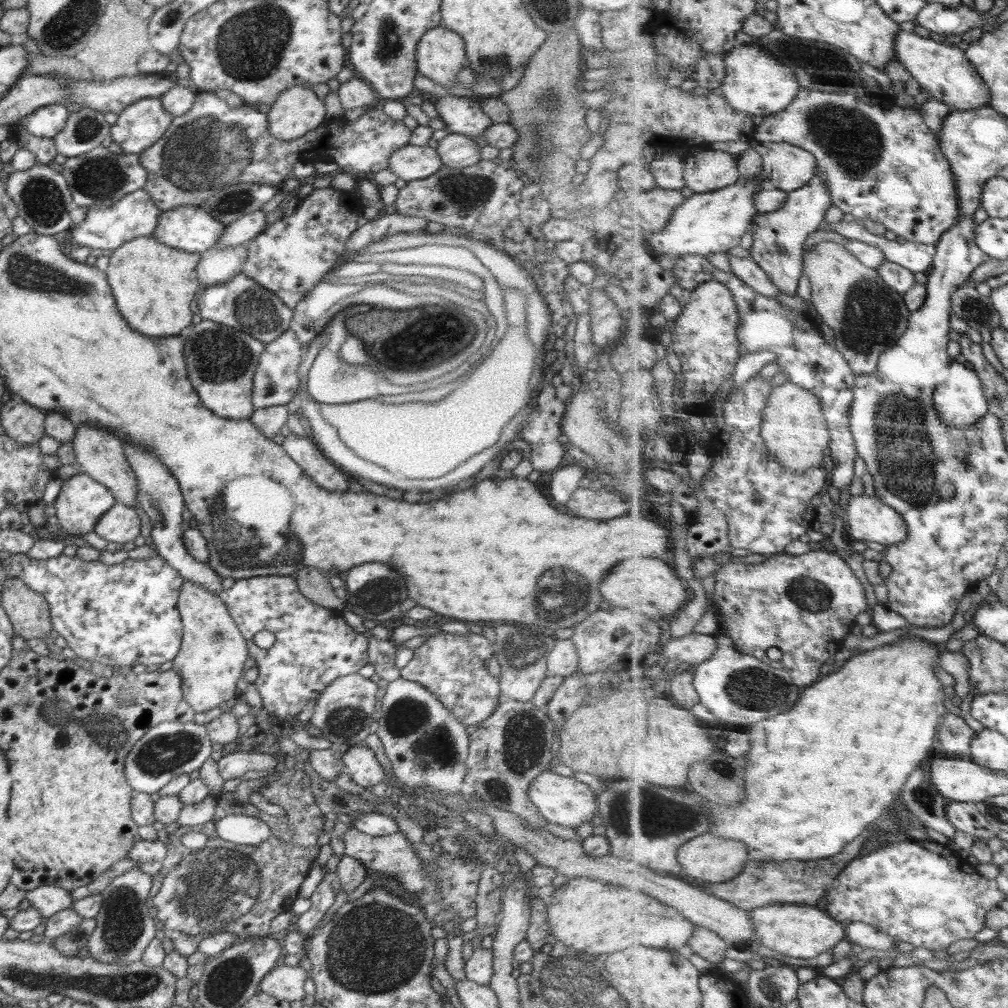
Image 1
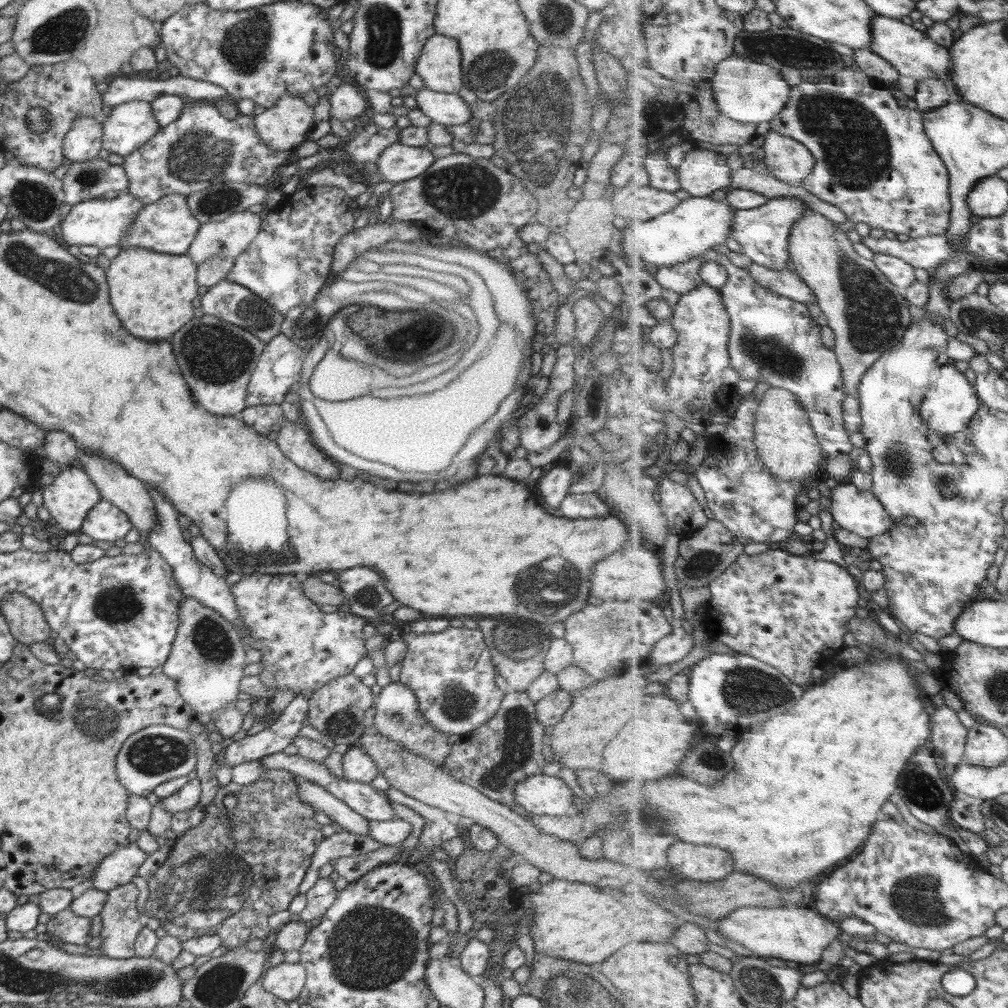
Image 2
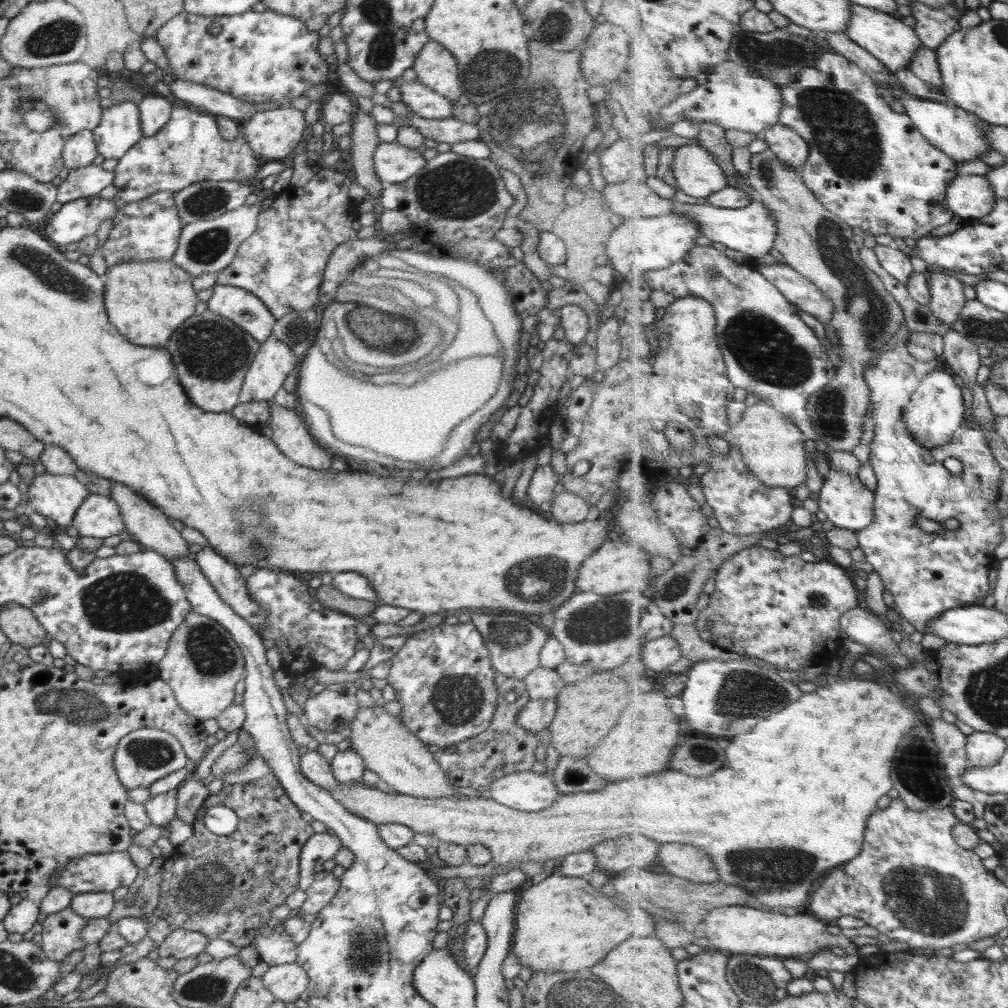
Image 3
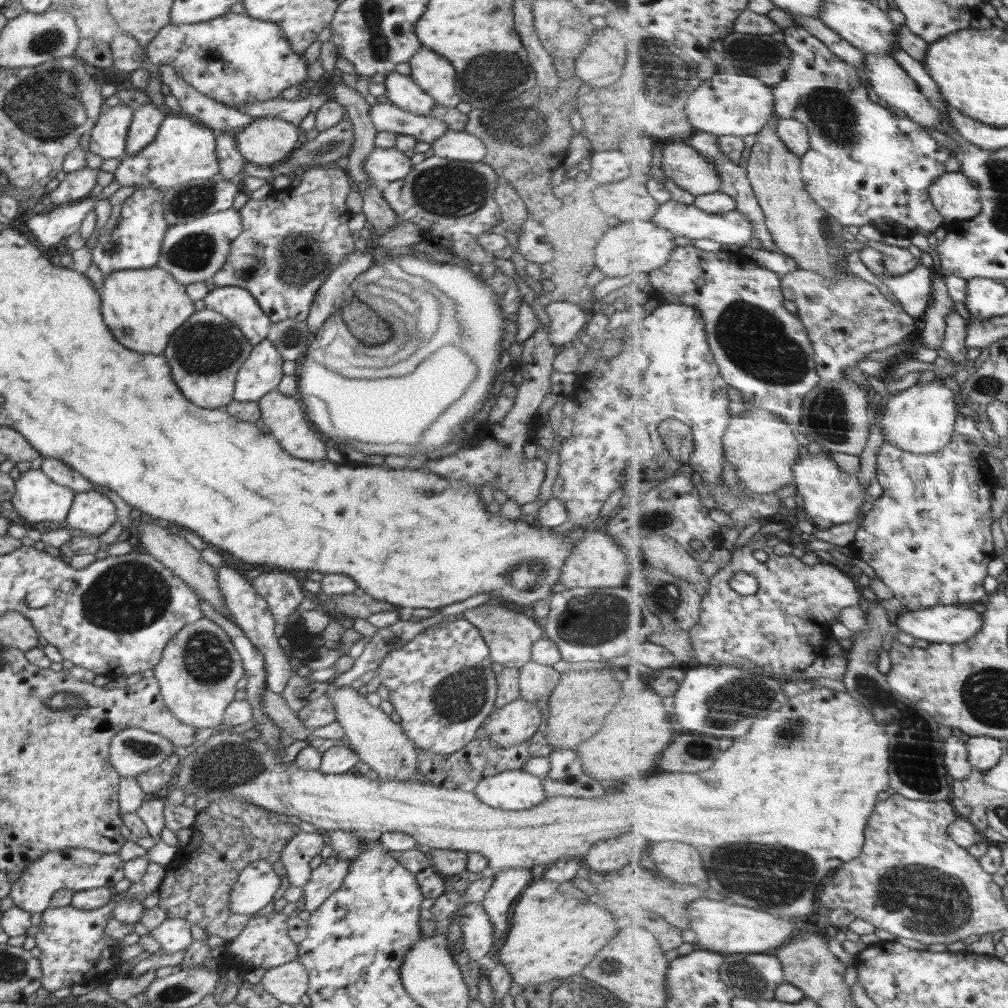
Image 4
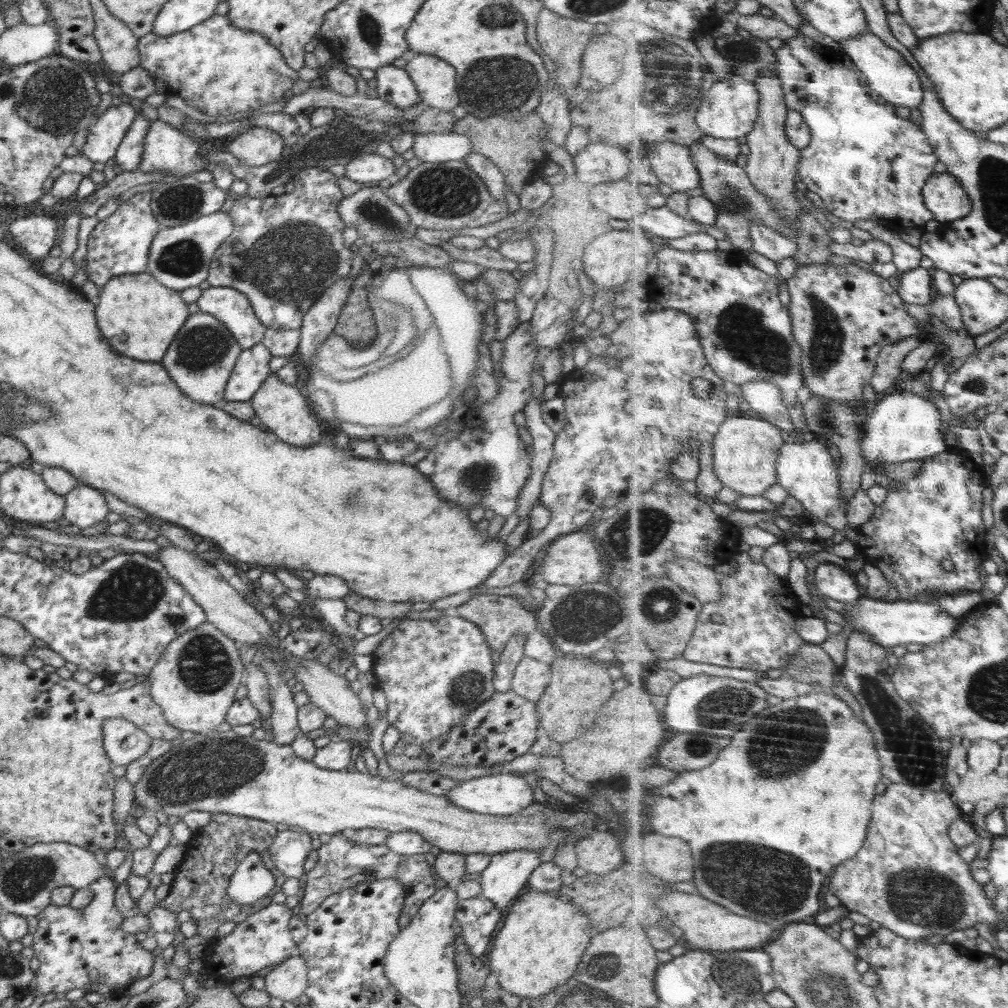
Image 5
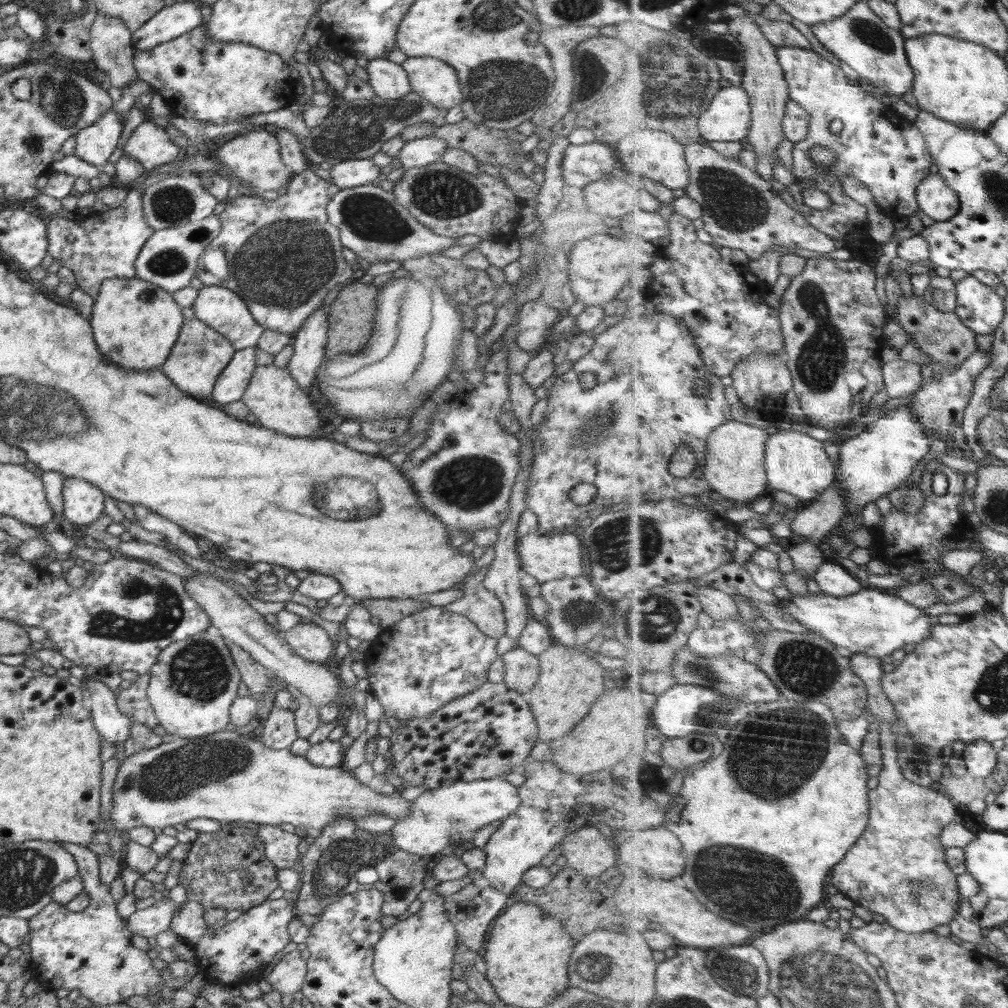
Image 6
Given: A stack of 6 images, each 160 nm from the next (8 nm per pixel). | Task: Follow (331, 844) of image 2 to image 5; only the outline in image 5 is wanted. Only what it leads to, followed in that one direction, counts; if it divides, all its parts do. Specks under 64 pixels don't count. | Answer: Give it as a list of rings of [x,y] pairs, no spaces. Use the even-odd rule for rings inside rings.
[[[290,829],[278,831],[269,846],[275,867],[287,878],[299,879],[304,871],[304,862],[312,849],[311,835]]]

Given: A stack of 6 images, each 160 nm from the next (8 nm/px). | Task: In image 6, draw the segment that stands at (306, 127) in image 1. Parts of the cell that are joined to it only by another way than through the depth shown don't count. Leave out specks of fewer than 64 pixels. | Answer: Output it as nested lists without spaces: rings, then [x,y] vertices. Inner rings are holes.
[[[266,129],[244,132],[227,141],[215,155],[218,160],[232,171],[237,178],[247,180],[252,190],[261,195],[265,190],[280,190],[289,184],[291,171],[282,162],[281,150],[277,136]]]

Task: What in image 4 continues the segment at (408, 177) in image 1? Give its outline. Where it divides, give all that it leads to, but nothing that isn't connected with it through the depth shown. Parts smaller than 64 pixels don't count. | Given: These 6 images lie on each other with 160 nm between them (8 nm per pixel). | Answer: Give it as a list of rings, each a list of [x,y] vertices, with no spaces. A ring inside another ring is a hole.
[[[376,147],[368,153],[363,169],[372,181],[384,184],[404,178],[411,170],[412,162],[404,152],[395,147],[382,149]]]

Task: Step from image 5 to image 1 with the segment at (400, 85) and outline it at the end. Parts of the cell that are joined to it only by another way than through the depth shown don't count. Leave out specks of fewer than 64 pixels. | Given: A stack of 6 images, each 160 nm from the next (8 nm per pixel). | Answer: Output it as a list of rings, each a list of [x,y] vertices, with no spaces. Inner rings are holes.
[[[447,95],[431,100],[450,133],[479,139],[484,130],[494,123],[481,109],[478,99]]]

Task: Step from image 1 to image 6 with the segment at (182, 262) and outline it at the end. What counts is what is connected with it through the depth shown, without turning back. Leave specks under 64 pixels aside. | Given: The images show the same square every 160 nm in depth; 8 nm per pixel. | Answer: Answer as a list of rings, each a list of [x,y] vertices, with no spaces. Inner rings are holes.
[[[112,278],[102,281],[89,321],[104,360],[126,370],[150,370],[161,367],[176,344],[185,320],[181,309],[171,293],[148,280]]]

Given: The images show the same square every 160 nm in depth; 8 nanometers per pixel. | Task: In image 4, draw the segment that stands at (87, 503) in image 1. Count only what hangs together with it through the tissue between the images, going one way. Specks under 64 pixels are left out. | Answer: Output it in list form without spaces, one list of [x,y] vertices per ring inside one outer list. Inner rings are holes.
[[[41,470],[22,472],[15,481],[12,506],[27,522],[64,522],[72,502],[74,491],[52,482]]]

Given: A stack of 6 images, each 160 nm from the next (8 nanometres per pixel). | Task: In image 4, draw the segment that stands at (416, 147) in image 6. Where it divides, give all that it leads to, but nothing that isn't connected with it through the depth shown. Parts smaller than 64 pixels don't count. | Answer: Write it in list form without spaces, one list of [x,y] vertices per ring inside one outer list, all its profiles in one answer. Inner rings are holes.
[[[448,129],[442,136],[431,142],[432,154],[440,158],[468,162],[484,161],[487,148],[477,136],[464,130]]]

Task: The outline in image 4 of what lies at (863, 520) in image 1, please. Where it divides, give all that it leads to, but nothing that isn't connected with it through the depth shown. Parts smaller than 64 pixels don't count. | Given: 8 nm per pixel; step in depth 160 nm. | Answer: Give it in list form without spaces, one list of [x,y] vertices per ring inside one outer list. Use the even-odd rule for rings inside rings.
[[[826,450],[820,454],[802,455],[794,473],[797,493],[804,497],[807,514],[818,528],[834,528],[836,525],[856,520],[862,513],[866,500],[871,498],[869,491],[862,486],[859,476],[842,470]]]

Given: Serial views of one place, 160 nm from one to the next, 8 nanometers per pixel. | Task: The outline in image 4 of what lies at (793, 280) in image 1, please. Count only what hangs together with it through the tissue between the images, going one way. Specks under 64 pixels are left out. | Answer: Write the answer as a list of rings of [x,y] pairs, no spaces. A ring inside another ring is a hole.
[[[671,200],[660,207],[658,213],[653,216],[653,221],[660,226],[665,226],[668,231],[672,231],[678,237],[688,237],[688,239],[712,239],[726,245],[739,245],[748,252],[748,247],[752,240],[758,240],[756,229],[753,227],[749,216],[746,216],[738,209],[727,212],[726,214],[712,214],[702,208],[698,208],[695,203],[690,205],[676,200]]]

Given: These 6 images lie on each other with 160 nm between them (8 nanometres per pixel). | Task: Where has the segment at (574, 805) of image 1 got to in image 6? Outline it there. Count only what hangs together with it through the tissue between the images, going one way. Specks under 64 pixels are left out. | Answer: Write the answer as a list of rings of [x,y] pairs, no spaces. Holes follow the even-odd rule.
[[[506,779],[460,781],[448,786],[428,789],[417,796],[411,802],[409,808],[411,813],[407,817],[398,819],[390,833],[398,848],[434,860],[439,857],[440,850],[451,844],[450,838],[454,834],[475,832],[496,820],[503,820],[510,816],[520,803],[517,787],[508,783]]]

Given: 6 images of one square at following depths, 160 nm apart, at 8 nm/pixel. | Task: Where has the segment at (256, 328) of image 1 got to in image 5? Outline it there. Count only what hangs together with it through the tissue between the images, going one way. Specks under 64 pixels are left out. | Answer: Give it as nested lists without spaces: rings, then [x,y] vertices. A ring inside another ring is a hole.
[[[206,288],[197,303],[199,312],[215,316],[224,323],[244,350],[260,343],[267,331],[256,318],[248,297],[235,288]]]

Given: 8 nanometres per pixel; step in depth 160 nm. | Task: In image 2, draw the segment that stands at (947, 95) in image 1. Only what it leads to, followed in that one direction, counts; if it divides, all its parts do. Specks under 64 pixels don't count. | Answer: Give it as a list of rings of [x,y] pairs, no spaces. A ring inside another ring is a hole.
[[[883,15],[874,20],[874,40],[871,49],[889,60],[902,75],[913,76],[919,81],[927,78],[944,79],[944,84],[950,83],[954,96],[961,99],[960,89],[954,83],[953,72],[955,62],[952,60],[951,49],[932,40],[926,32],[916,30],[914,26]]]

